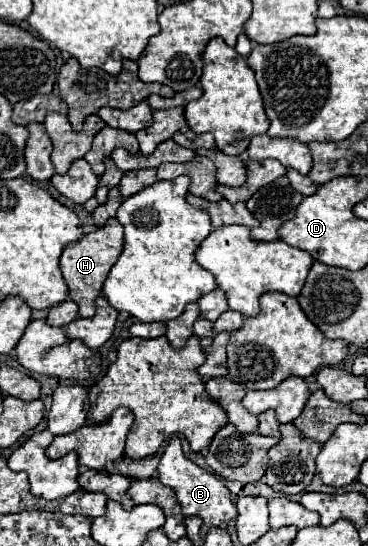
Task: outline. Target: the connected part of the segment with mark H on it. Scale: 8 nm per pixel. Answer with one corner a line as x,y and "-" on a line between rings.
109,219
97,231
85,235
81,241
71,243
69,247
63,249
63,255
61,255
63,279
69,285
69,299
79,305
81,317
95,315
95,299
101,295
103,281
105,281
109,269
119,259
121,251
123,251
123,225
117,219

